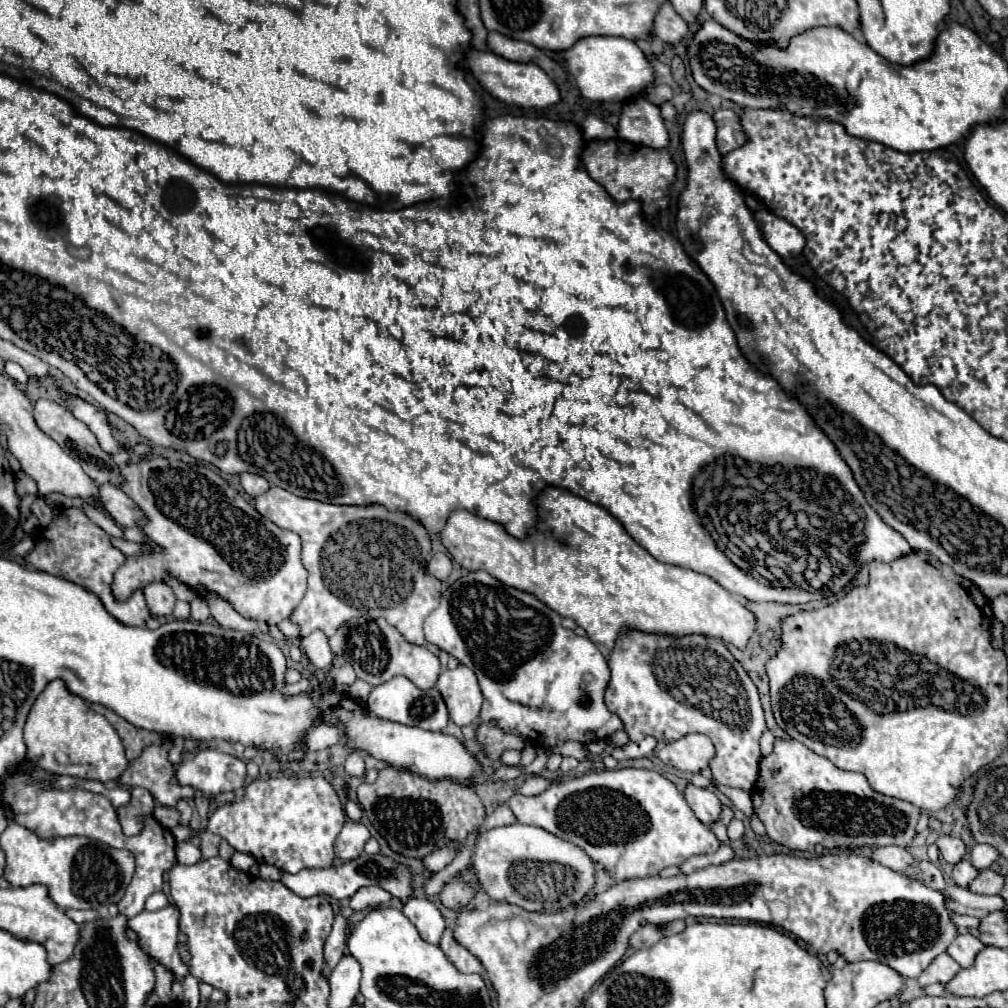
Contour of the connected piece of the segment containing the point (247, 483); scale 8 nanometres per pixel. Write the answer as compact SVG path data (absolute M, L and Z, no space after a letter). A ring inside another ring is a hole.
M243 472L241 474L241 486L245 488L245 492L253 498L253 496L259 496L263 492L269 490L269 482L263 478L263 476L257 476L257 474L249 474L249 472Z

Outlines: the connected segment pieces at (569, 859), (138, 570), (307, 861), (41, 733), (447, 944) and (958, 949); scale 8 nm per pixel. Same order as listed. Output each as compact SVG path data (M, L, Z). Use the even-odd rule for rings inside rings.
M509 824L481 832L471 864L481 890L495 902L509 902L535 912L559 912L561 908L569 908L569 904L581 902L595 886L595 862L585 850L539 826Z
M151 456L151 458L145 458L145 460L139 460L139 462L135 462L135 464L125 466L125 468L123 468L123 476L125 476L125 484L123 484L121 490L127 492L127 494L139 504L139 508L145 512L145 516L147 516L149 522L143 526L143 532L149 536L149 540L153 540L153 542L157 542L157 544L163 546L163 554L151 552L149 556L129 556L129 558L125 560L125 564L115 572L115 580L113 580L115 598L121 598L121 600L123 600L123 598L127 598L135 588L145 588L145 586L151 584L151 582L161 582L161 580L165 578L165 574L169 572L173 578L177 578L177 580L189 584L191 588L197 586L197 582L203 584L207 590L211 590L211 592L223 596L225 600L229 600L229 602L233 604L233 608L235 608L241 616L251 616L251 618L255 618L255 620L265 620L269 626L271 626L271 624L279 624L281 620L285 620L285 618L289 618L289 616L293 614L293 610L297 608L299 600L305 596L305 588L307 588L307 570L305 570L305 566L303 566L303 562L301 562L301 540L299 540L299 536L297 536L295 532L285 530L285 528L279 528L279 526L275 526L273 522L265 520L265 518L253 508L253 504L247 502L247 500L245 500L233 486L229 486L217 472L213 472L213 470L209 470L209 468L205 468L205 466L199 466L199 464L183 462L181 458Z
M269 778L253 780L245 796L237 802L219 806L209 818L207 830L225 838L235 850L247 852L257 858L257 862L273 864L283 872L299 872L301 868L329 868L335 860L333 842L345 824L345 810L325 778Z
M61 678L49 682L31 706L25 722L25 744L27 758L55 774L109 782L127 768L123 744L115 728L101 714L93 712L81 696L71 694Z
M445 928L439 946L443 948L443 952L447 952L447 956L451 958L451 962L459 968L459 972L477 972L477 974L485 972L485 968L479 962L479 958L475 958L465 946L461 946L455 940L455 934L453 934L451 928Z
M959 934L955 938L955 942L951 944L951 948L947 948L947 954L953 956L963 968L969 968L973 964L973 960L977 958L977 954L985 948L985 944L971 934Z

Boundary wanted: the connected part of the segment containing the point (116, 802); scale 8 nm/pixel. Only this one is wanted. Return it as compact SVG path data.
M113 788L113 790L109 790L107 792L107 796L109 796L109 800L111 800L111 804L115 806L115 808L119 808L119 806L123 806L123 804L127 804L127 800L129 800L129 790L127 788Z

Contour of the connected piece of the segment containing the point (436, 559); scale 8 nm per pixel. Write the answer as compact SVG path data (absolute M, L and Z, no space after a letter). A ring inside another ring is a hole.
M437 552L437 554L433 554L433 558L429 560L427 570L429 570L435 578L445 580L445 578L451 574L451 558L449 558L447 554L443 554L443 552Z

